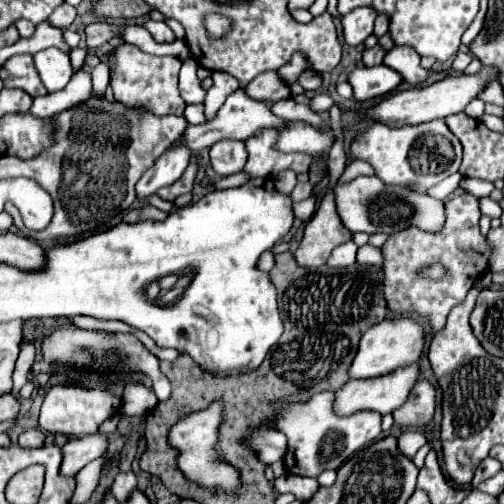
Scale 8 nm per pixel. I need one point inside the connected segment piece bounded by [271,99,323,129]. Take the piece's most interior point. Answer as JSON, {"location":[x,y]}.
{"location":[286,108]}

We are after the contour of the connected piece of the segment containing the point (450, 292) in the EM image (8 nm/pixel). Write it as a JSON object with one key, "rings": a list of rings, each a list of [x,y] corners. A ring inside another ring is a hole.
{"rings":[[[461,195],[451,201],[445,201],[447,221],[439,235],[431,235],[425,231],[419,231],[415,227],[405,229],[401,233],[395,233],[389,237],[389,241],[381,247],[385,255],[385,299],[389,303],[389,309],[397,315],[417,311],[419,315],[427,315],[435,331],[445,327],[445,319],[453,305],[461,303],[467,295],[467,291],[473,285],[473,279],[489,269],[489,245],[485,237],[479,233],[479,203],[473,195]],[[429,263],[443,263],[449,271],[449,275],[441,281],[421,279],[417,271],[421,265]]]}

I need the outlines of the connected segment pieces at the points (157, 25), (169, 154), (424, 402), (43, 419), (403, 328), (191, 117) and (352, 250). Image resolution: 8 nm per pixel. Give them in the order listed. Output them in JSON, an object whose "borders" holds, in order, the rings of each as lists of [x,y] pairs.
{"borders":[[[[147,21],[145,27],[155,37],[155,41],[159,41],[159,43],[175,41],[175,33],[171,31],[171,27],[165,21]]],[[[171,147],[167,149],[153,165],[153,169],[147,169],[143,177],[137,183],[137,199],[141,203],[147,203],[151,195],[157,193],[157,189],[173,185],[185,167],[189,165],[191,151],[187,147]]],[[[421,379],[411,391],[407,403],[393,411],[395,423],[399,427],[425,427],[435,415],[435,405],[435,387],[429,381]]],[[[57,385],[47,391],[41,415],[39,415],[39,429],[49,433],[63,433],[63,435],[89,435],[97,433],[97,425],[103,423],[107,417],[115,415],[119,409],[119,399],[111,391],[103,389],[85,389],[77,385]]],[[[407,317],[381,321],[373,325],[371,329],[367,329],[367,333],[363,335],[359,343],[359,351],[349,367],[349,375],[353,379],[369,379],[369,377],[387,375],[395,371],[397,367],[417,361],[423,353],[423,347],[425,347],[425,327],[419,321],[407,319]]],[[[197,103],[197,105],[187,105],[187,109],[185,109],[185,119],[189,121],[189,125],[201,125],[201,123],[205,123],[207,119],[205,119],[205,113],[203,113],[203,109],[205,109],[205,105],[203,103]]],[[[347,241],[345,245],[339,245],[333,249],[327,265],[329,267],[345,267],[345,265],[353,265],[357,257],[357,245],[353,241]]]]}

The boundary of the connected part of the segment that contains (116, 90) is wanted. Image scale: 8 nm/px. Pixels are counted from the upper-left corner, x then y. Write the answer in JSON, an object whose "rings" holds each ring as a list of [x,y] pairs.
{"rings":[[[123,43],[119,45],[113,53],[107,53],[101,57],[109,67],[113,67],[113,73],[111,73],[111,89],[113,89],[113,95],[115,99],[125,105],[127,109],[137,109],[137,111],[145,111],[145,113],[153,113],[153,115],[169,115],[169,113],[175,113],[175,115],[181,115],[183,109],[185,109],[185,101],[181,99],[179,91],[177,91],[177,73],[181,69],[181,61],[177,57],[157,57],[157,55],[149,55],[145,51],[141,51],[139,47],[135,45],[129,45],[129,43]]]}

